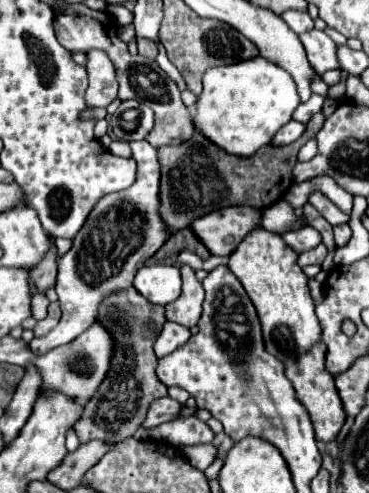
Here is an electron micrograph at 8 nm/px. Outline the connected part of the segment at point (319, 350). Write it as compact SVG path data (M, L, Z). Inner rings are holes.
M259 229L249 233L231 253L229 267L235 267L233 273L243 283L257 309L265 349L285 365L285 375L293 383L297 399L307 407L317 441L333 441L339 435L347 413L339 399L333 375L329 375L325 367L327 347L321 341L321 325L307 287L309 279L297 265L297 253L283 243L281 235Z

